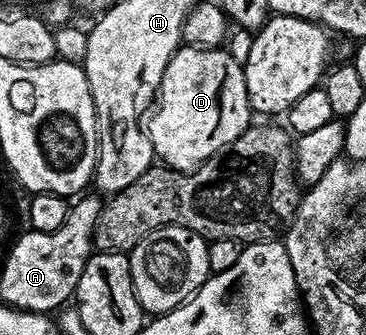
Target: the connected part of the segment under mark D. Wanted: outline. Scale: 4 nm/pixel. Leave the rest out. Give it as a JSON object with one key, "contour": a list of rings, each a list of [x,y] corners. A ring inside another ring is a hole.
{"contour":[[[180,47],[169,59],[169,67],[165,67],[165,75],[157,90],[157,104],[150,117],[149,136],[155,148],[156,158],[169,169],[177,169],[180,173],[191,172],[201,162],[208,161],[217,151],[233,143],[233,139],[240,137],[252,124],[253,110],[245,87],[242,64],[232,59],[230,52],[223,47],[218,49]]]}

